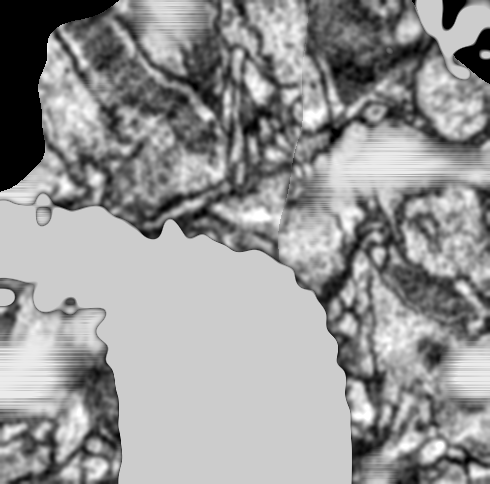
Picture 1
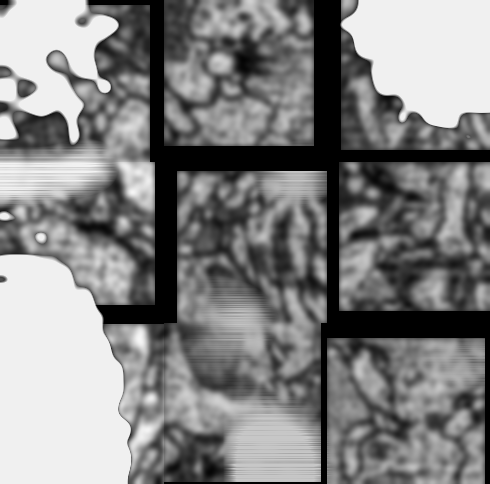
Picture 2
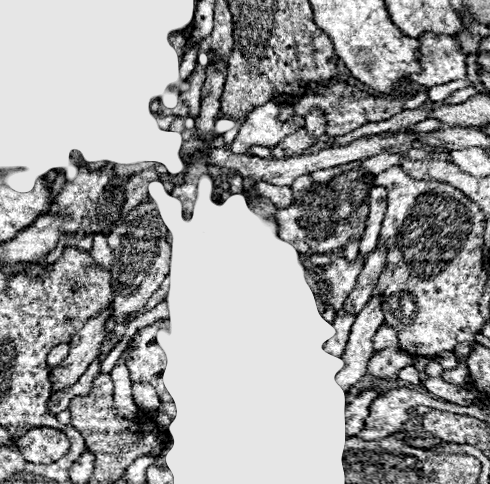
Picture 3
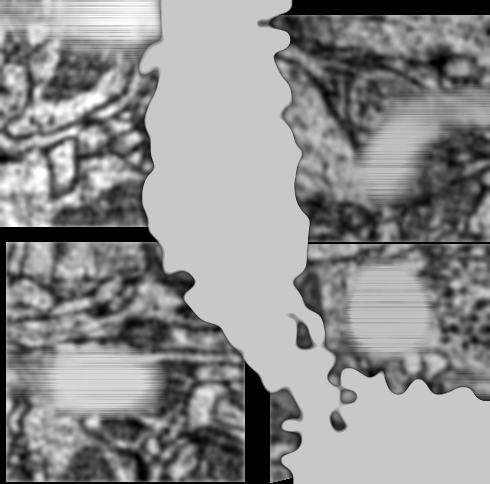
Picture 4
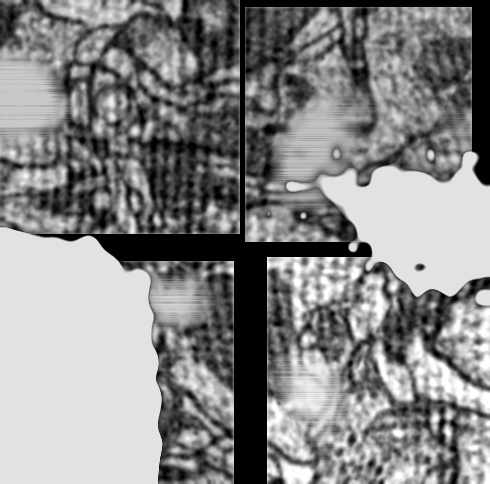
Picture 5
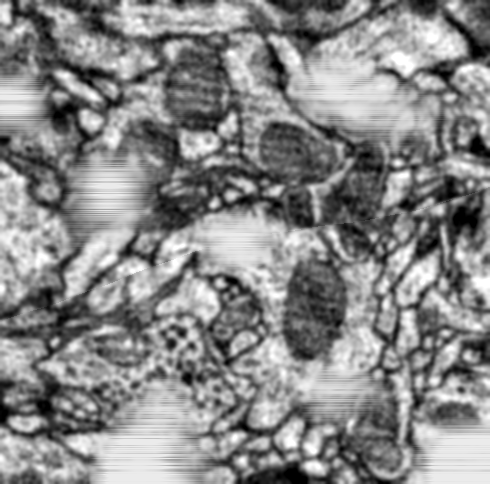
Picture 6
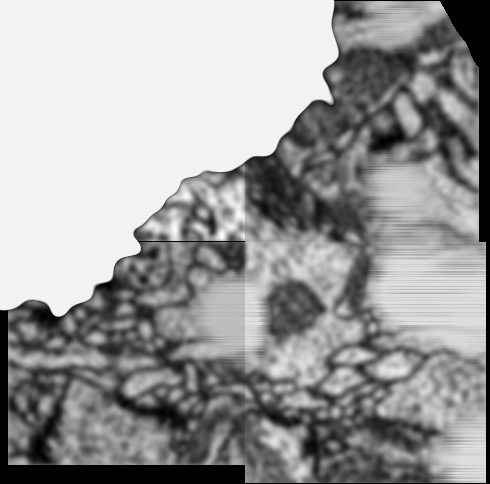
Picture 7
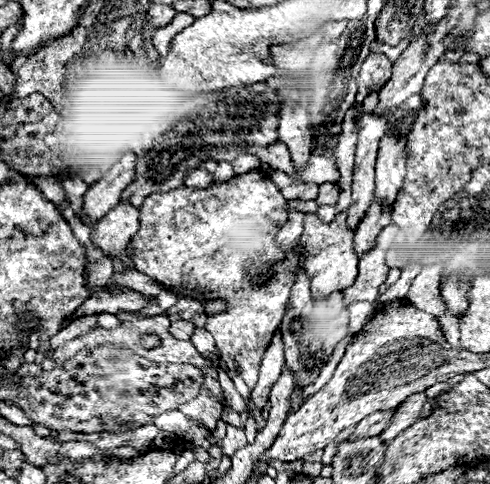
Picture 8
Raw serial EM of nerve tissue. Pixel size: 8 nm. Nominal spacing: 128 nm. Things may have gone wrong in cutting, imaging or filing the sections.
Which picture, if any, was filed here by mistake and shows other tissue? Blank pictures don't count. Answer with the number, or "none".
none

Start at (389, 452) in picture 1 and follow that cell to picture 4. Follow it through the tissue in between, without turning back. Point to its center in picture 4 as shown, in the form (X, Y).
(460, 309)

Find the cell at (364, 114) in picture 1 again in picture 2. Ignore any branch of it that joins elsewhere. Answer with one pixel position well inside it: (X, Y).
(149, 458)

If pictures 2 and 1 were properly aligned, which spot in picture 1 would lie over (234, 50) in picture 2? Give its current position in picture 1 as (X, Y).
(435, 427)

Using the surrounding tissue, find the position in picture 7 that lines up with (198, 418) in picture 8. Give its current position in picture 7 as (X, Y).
(122, 299)

